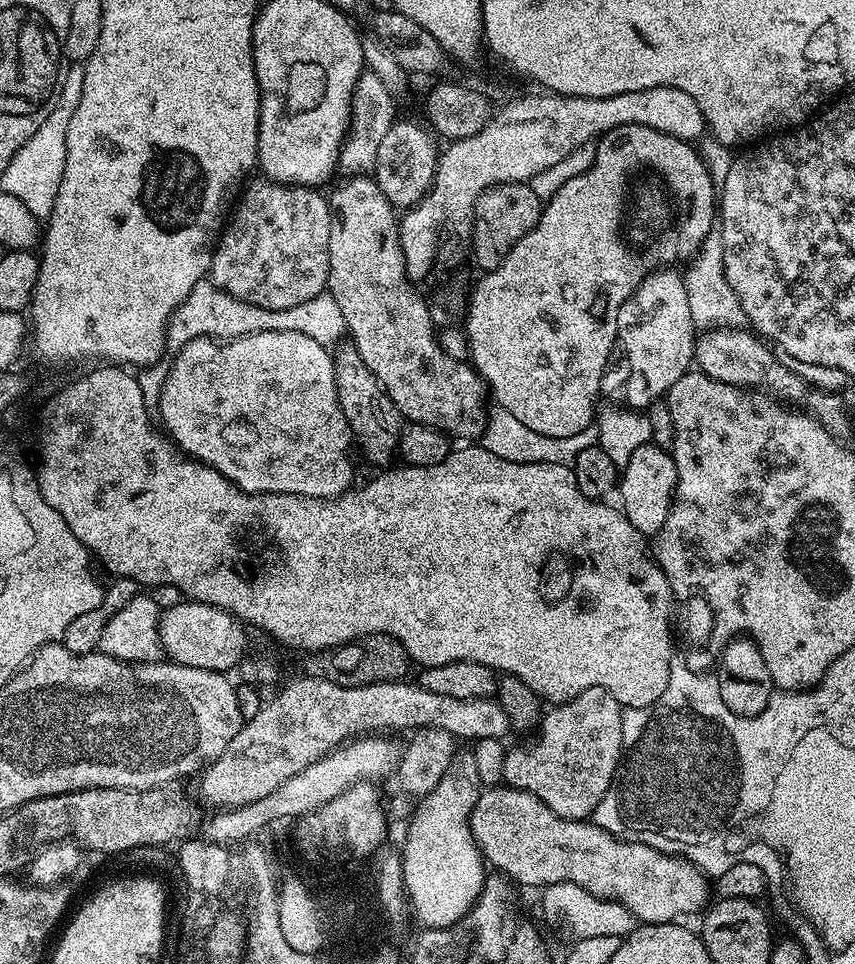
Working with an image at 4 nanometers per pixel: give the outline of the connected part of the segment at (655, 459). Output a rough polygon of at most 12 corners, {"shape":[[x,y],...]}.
{"shape":[[638,446],[618,476],[641,534],[663,526],[676,493],[671,451]]}

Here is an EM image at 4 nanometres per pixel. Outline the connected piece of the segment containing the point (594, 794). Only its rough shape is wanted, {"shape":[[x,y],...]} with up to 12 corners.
{"shape":[[591,688],[543,713],[503,783],[588,820],[616,778],[622,706]]}

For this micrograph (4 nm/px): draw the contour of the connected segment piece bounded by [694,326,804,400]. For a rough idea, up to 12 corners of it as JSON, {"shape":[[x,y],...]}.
{"shape":[[713,326],[694,364],[724,384],[765,384],[796,400],[804,384],[755,331]]}

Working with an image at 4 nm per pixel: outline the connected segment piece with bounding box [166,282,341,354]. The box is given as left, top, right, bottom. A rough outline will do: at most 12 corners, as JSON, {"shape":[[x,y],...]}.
{"shape":[[211,282],[168,320],[172,354],[199,324],[224,338],[297,332],[327,345],[340,323],[327,294],[290,310],[247,304]]}

